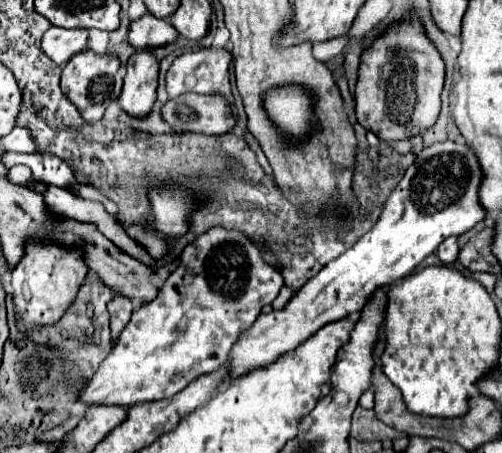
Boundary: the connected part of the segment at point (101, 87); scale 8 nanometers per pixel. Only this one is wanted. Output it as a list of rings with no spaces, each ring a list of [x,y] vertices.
[[[91,49],[79,51],[79,55],[73,55],[69,63],[63,67],[61,89],[69,97],[69,101],[79,109],[83,119],[87,119],[89,123],[99,121],[103,117],[107,105],[113,101],[111,97],[119,97],[121,85],[123,85],[123,77],[119,75],[119,69],[121,69],[121,63],[117,55],[113,53],[97,55]]]

